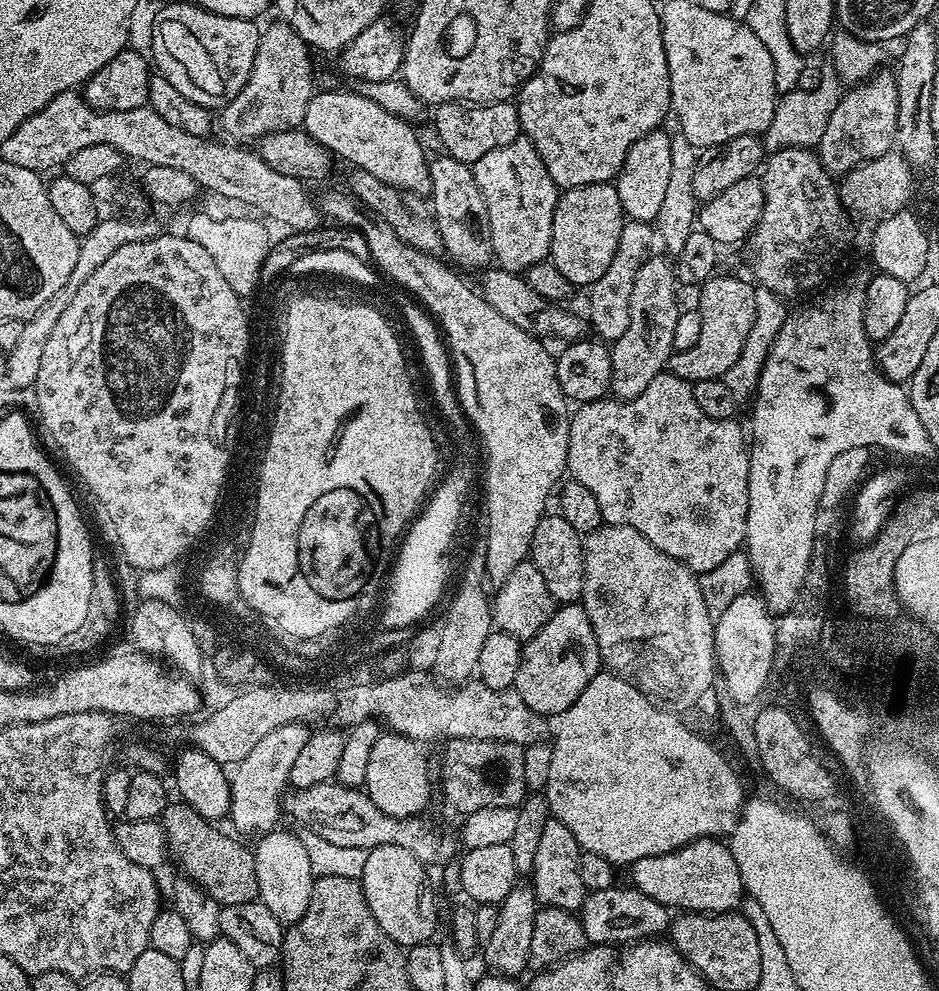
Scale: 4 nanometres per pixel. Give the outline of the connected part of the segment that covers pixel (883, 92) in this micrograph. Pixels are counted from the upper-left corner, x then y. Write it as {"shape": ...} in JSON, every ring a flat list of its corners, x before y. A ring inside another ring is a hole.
{"shape":[[873,73,867,80,847,89,837,100,826,130,817,144,820,163,830,174,841,175,893,149,897,126,898,92,893,73]]}

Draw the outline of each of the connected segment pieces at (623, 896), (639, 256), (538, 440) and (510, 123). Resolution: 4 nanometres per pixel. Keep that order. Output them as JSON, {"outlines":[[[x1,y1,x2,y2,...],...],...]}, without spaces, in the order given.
{"outlines":[[[613,886,585,895,578,915,588,941,596,946,631,946,641,940,663,937,670,928,669,908,662,902,654,902,654,898,646,898,646,894,639,892,635,886,620,887]],[[628,220,622,226,622,238,618,238,618,250,614,250,614,258,610,258,610,266,606,266,606,274,591,285,592,309,586,312,587,319,597,337,604,342,613,342,622,337,630,325,630,294,633,293,634,278,639,268,650,257,648,247,654,240,654,228,647,220]],[[369,219,366,227,366,235,368,245,372,251,372,259,375,267,380,267,386,275,392,280,397,280,404,288,409,288,413,292,415,299,430,313,431,317,439,325,439,330,447,343,447,349,450,353,451,363,454,365,454,385,456,393,459,396,461,410,467,416,469,425,480,435,480,444,484,447,484,496,488,499,488,541,482,544,485,552,485,566,487,568,487,579,493,580,493,585,499,586,503,580,510,578,510,570,514,570,514,566,518,566,523,560,529,559,532,550,532,539,534,538,534,530,538,530,538,522,549,511,548,499,553,499,554,493,557,491,558,485,565,479,566,469,568,466,568,447,570,446,570,401,565,396,562,386,558,386,558,374,556,373,556,356,548,353,543,339,531,336,526,330,522,330,518,326,514,326,514,322,510,322,510,318,502,318,502,314,498,314,498,310,494,310,494,306,490,306,490,302,486,302,480,297,479,291,475,287,472,288,458,276,453,267,450,267,443,259,437,258,432,254,419,252,417,248,410,248,406,244,400,243,387,227,379,219]],[[453,102,435,105,436,132,440,135,440,144,447,155,458,162,469,166,476,164,478,158,490,154,490,150,498,150,498,146,506,146,521,136,520,115,516,113,515,103,503,104,470,104]]]}

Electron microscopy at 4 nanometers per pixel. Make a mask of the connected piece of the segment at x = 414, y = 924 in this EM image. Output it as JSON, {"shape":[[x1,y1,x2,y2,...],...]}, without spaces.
{"shape":[[383,844,368,852,365,869,359,877,378,926,405,950,415,944,427,944,435,937,432,900,424,896,424,872,426,865,413,852,397,844]]}

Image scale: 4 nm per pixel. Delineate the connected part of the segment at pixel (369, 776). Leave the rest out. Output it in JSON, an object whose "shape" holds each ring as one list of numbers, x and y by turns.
{"shape":[[388,730,374,742,366,769,364,784,368,797,386,814,399,820,416,818,432,796,432,784,428,781,428,760,419,743,402,734]]}

